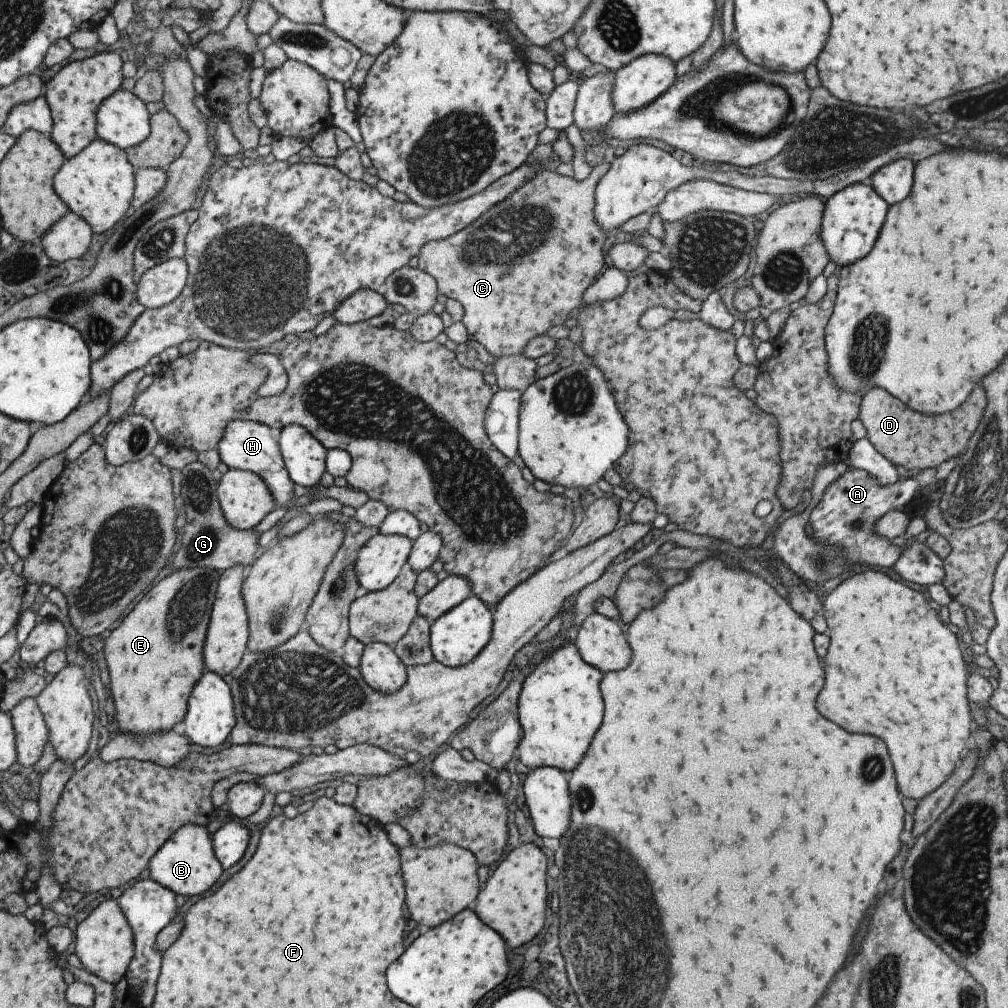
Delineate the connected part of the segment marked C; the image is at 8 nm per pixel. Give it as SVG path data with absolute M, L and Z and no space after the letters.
M604 162L597 164L592 167L591 172L582 181L572 180L555 173L552 165L549 168L542 166L542 170L535 177L527 181L525 185L521 185L505 201L498 202L497 205L493 205L489 210L486 210L481 217L476 218L468 227L462 228L443 240L426 242L416 254L416 267L427 273L436 282L438 292L447 298L451 298L451 300L457 300L461 304L464 313L460 321L466 328L468 338L483 345L484 349L495 359L509 355L521 355L530 338L545 335L549 329L556 329L569 318L569 314L573 314L573 311L576 312L577 308L581 306L582 292L596 279L597 272L603 266L602 253L604 247L606 247L606 234L594 217L594 190L600 178L607 172L609 165L609 163Z

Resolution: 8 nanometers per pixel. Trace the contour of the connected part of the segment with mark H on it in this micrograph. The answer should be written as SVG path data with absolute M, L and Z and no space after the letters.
M233 419L227 422L219 442L216 444L219 460L228 469L241 469L254 472L266 482L276 508L284 506L292 497L292 481L288 477L281 453L276 441L276 433L263 423L247 419Z

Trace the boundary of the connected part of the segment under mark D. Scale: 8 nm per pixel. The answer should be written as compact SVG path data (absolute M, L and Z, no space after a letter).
M975 386L963 406L957 406L945 414L928 415L909 408L891 398L881 388L869 387L862 394L858 406L858 419L866 430L866 437L872 442L875 450L891 464L901 465L907 470L919 472L923 468L934 468L966 449L966 444L975 432L979 419L985 408L985 394L981 386Z

